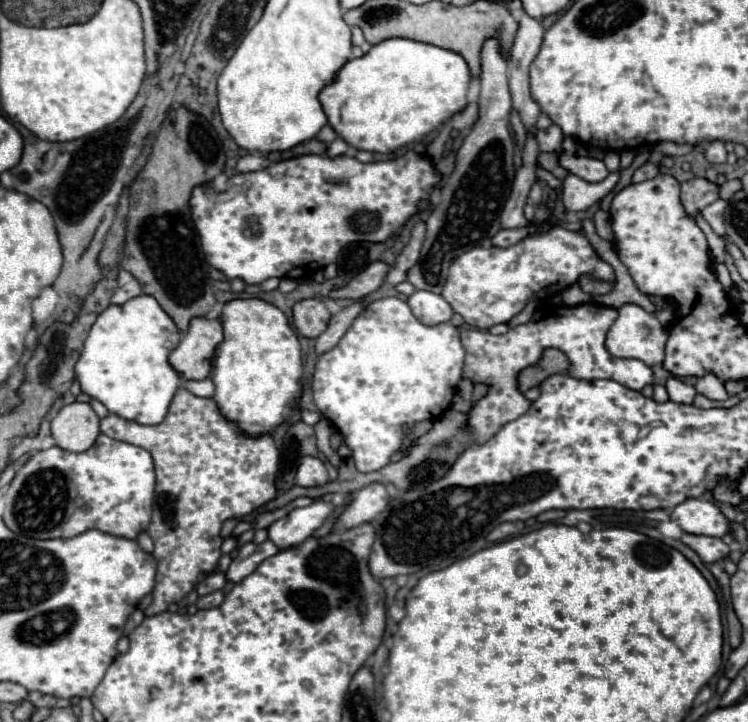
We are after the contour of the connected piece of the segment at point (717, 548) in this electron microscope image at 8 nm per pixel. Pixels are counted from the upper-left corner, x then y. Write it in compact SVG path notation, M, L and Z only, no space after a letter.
M682 534L682 542L690 546L706 564L724 560L730 556L730 548L720 540L712 536L694 536L694 534Z

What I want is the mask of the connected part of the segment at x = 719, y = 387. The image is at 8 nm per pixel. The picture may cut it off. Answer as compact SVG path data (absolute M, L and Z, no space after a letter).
M706 374L696 382L698 394L704 394L710 400L728 400L730 394L724 388L724 382L716 374Z

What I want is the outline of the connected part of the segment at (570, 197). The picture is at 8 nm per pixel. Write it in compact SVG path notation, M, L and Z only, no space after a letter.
M618 172L608 174L606 180L592 184L586 182L574 174L568 174L562 182L562 200L566 210L578 212L578 210L588 210L592 204L602 200L618 182Z

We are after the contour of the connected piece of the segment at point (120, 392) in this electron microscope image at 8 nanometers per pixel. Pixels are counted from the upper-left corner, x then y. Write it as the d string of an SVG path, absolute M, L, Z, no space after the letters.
M148 294L132 298L124 306L108 306L96 318L84 342L84 350L76 362L76 378L82 386L82 392L100 400L108 408L108 412L116 416L134 420L138 424L160 424L176 390L182 386L182 376L168 362L168 354L176 346L176 340L172 340L172 332L178 332L174 320Z

